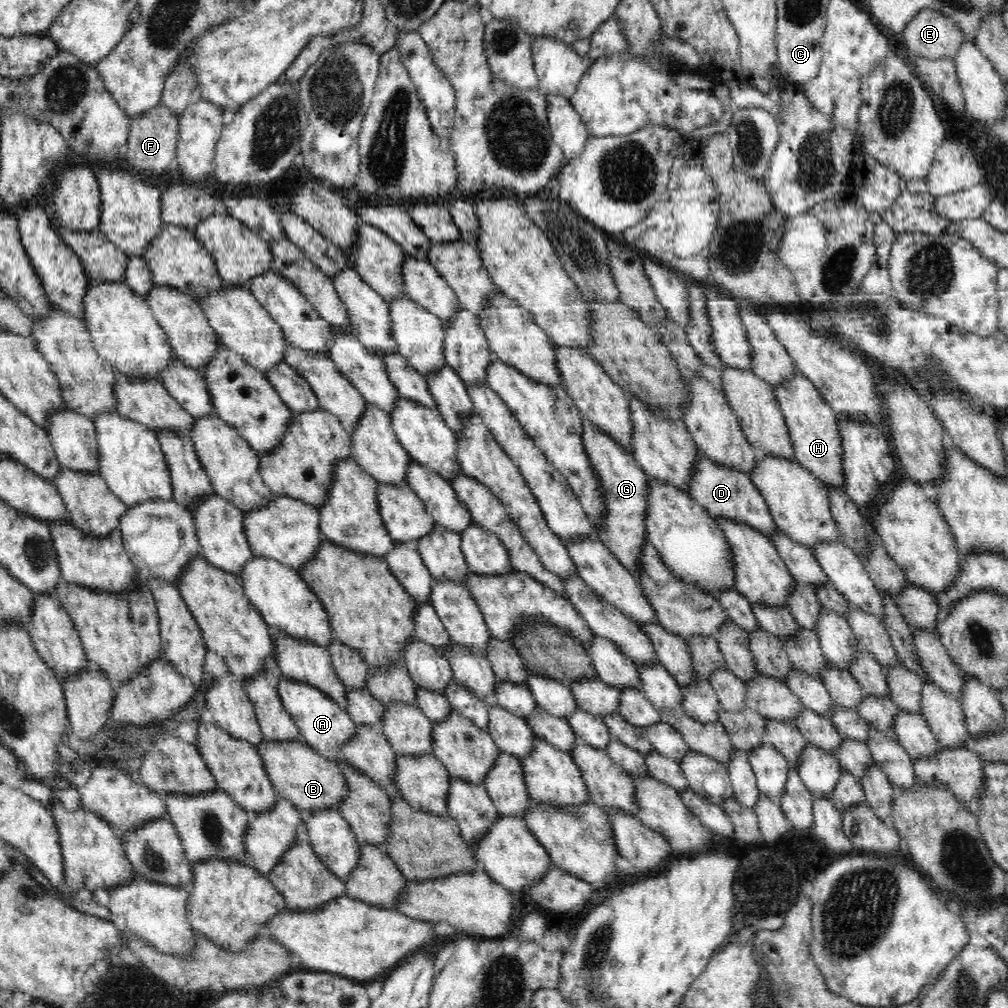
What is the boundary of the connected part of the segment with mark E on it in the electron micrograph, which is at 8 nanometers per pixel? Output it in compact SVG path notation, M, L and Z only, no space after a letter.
M930 8L920 10L902 34L910 52L930 60L954 57L965 41L953 18Z

